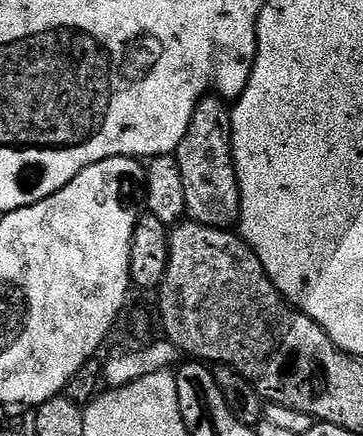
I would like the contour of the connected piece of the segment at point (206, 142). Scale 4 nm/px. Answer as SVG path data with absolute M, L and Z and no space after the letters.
M206 94L195 106L187 134L183 134L183 142L179 142L175 153L183 178L185 216L197 224L226 230L241 219L241 195L233 165L232 121L230 105L216 94Z

